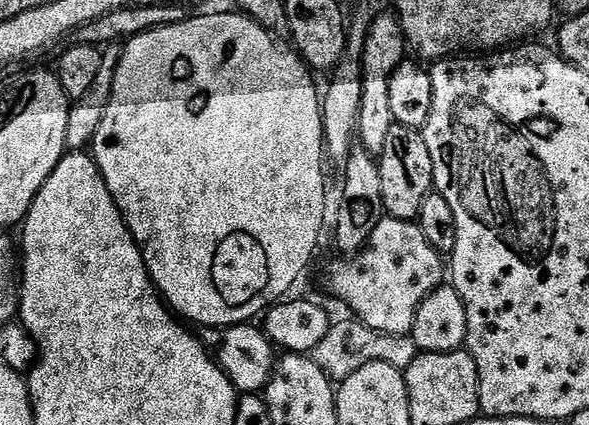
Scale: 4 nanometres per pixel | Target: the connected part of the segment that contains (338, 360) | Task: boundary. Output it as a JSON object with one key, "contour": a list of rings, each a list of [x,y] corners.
{"contour":[[[336,320],[325,339],[321,339],[321,343],[317,343],[317,347],[309,354],[317,363],[317,367],[321,367],[321,371],[325,371],[325,375],[330,377],[332,382],[343,382],[349,375],[353,375],[353,371],[365,367],[365,363],[380,361],[404,371],[409,367],[409,363],[413,363],[417,350],[415,340],[410,335],[389,335],[373,331],[373,327],[369,327],[364,321],[350,320]]]}

